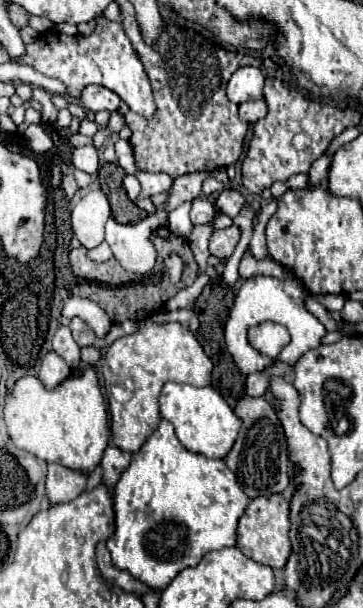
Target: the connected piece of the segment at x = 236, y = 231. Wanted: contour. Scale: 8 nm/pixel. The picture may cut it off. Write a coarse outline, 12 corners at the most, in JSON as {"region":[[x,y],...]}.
{"region":[[239,226],[213,230],[209,250],[229,258],[241,238]]}

